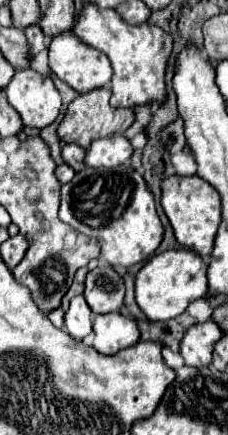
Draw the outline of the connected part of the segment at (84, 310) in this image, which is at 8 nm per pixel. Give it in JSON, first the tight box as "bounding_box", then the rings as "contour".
{"bounding_box":[65,296,93,340],"contour":[[[75,296],[71,300],[71,306],[69,306],[67,314],[65,314],[65,328],[67,328],[67,332],[73,338],[83,340],[87,334],[93,332],[91,320],[93,320],[93,312],[91,312],[89,304],[85,302],[83,296]]]}

